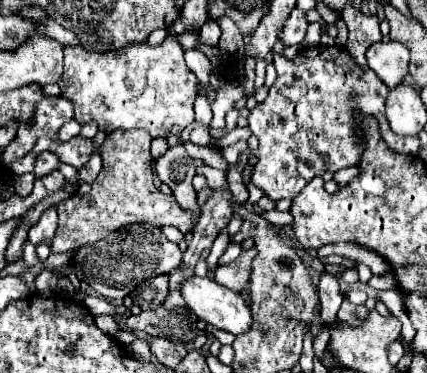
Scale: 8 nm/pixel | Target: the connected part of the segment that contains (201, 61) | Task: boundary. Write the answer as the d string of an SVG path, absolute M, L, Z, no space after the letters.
M186 50L184 58L186 58L186 66L196 74L196 78L198 78L200 84L206 88L208 98L210 98L210 102L212 102L212 100L214 100L214 90L210 88L210 76L212 76L212 72L214 72L212 62L210 62L208 56L206 56L204 52L200 52L200 50Z

